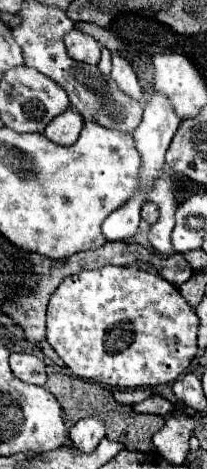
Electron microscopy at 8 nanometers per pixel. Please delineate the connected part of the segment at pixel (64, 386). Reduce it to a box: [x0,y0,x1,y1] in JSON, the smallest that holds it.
[45,367,161,453]

